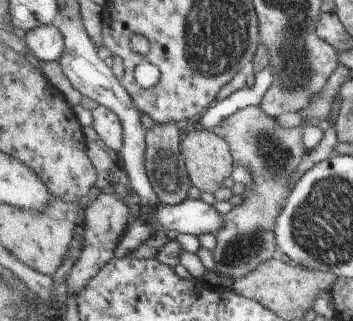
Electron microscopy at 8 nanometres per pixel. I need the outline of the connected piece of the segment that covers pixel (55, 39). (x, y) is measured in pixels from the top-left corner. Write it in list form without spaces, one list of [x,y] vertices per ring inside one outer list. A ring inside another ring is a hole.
[[[57,24],[40,26],[26,33],[31,53],[42,61],[56,61],[65,54],[65,39]]]

